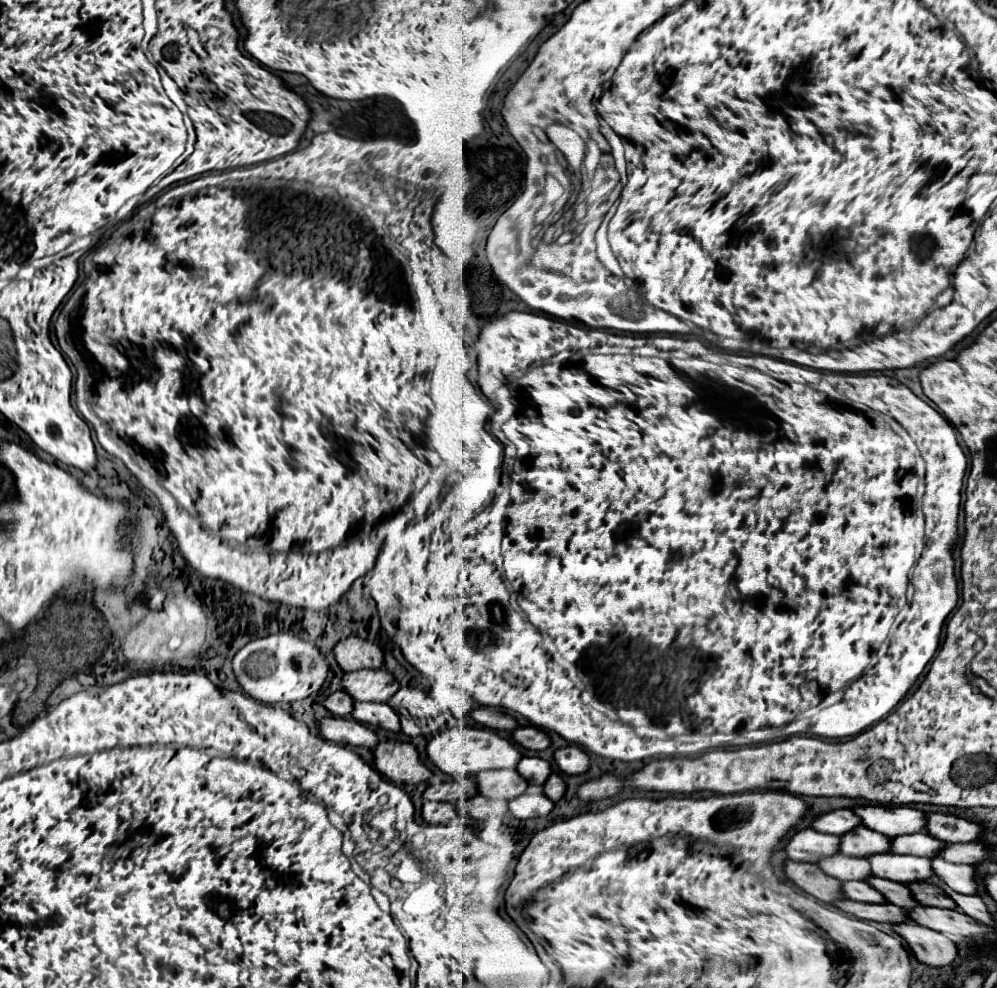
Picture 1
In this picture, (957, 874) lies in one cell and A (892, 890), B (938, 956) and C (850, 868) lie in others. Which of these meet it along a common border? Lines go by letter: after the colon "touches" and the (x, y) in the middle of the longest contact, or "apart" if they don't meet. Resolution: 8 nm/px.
A: apart
B: apart
C: apart

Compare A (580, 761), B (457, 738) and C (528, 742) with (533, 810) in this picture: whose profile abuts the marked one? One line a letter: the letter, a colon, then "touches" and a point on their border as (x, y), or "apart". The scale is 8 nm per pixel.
A: apart
B: apart
C: apart

